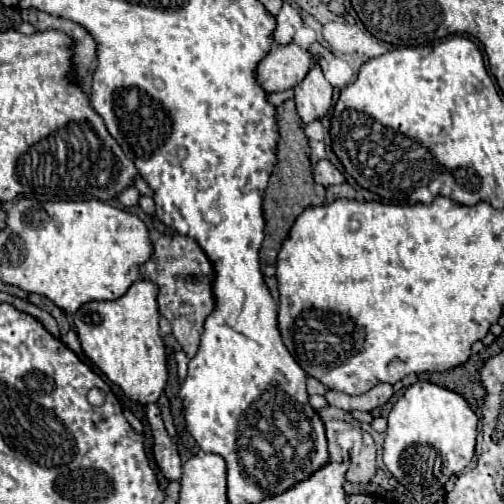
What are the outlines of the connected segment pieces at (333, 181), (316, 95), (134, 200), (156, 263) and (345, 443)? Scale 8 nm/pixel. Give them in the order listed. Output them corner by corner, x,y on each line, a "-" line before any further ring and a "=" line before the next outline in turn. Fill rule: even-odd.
322,159
322,161
316,163
316,167
314,167
314,179
316,179
316,183
320,183
324,187
328,187
328,185
340,185
340,183
346,181
344,175
342,175
342,171
338,171
328,159
=
314,65
302,83
294,87
294,101
304,125
322,119
332,107
332,85
326,81
322,69
=
128,187
120,197
120,203
126,205
126,207
136,207
138,205
138,199
140,199
140,193
136,187
=
174,235
174,237
160,237
154,243
154,253
152,257
140,267
140,275
142,279
154,281
160,291
158,291
158,309
162,315
166,315
172,323
172,333
178,339
178,343
182,345
184,353
188,359
192,359
198,351
198,343
200,343
200,333
204,327
204,319
208,317
208,313
214,309
214,297
212,297
212,279
214,279
214,267
208,261
208,257
204,255
204,251
196,245
196,241
182,237
182,235
=
324,419
324,429
330,457
350,457
352,469
346,473
348,481
368,485
376,475
376,447
372,435
362,427
342,423
340,419

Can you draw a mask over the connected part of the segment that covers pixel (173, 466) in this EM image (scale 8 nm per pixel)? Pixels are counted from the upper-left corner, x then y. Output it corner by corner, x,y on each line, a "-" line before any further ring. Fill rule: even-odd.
156,403
148,405
146,417
148,417
148,423
152,427
152,435
154,435
156,465
162,469
162,473
170,481
180,479
182,477
182,461
178,455
178,447
176,447
176,441
166,433
164,423
162,423
162,415
160,415
160,409

